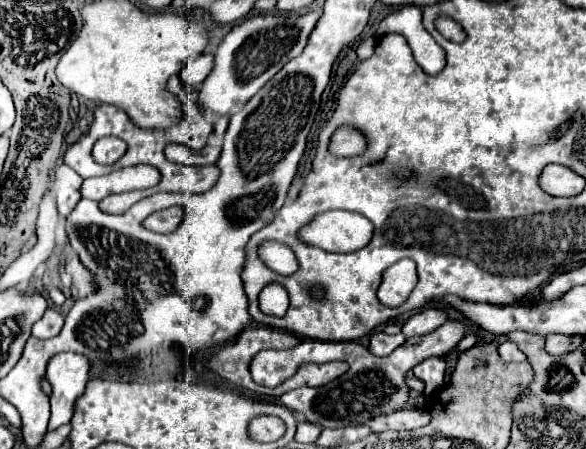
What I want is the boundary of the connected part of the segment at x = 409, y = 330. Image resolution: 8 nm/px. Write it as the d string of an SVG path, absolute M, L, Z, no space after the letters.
M426 307L418 313L414 313L402 327L402 333L406 337L414 337L414 335L428 335L432 331L436 331L444 321L448 319L446 311L442 311L440 307Z

